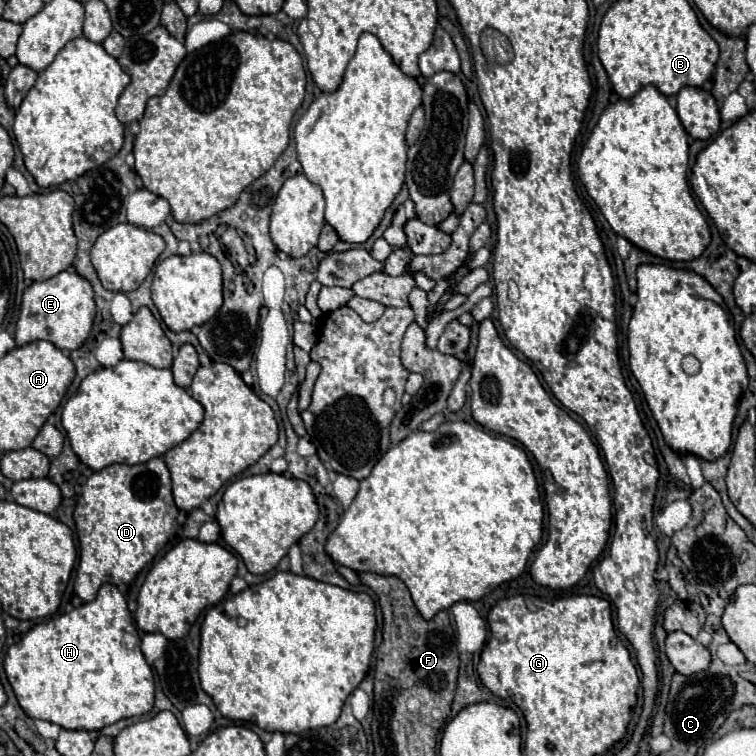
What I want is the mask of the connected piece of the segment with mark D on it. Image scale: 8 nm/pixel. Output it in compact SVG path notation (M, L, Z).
M153 457L141 465L125 465L115 463L101 471L95 471L87 483L83 485L83 491L79 495L79 501L75 505L75 525L77 525L77 537L81 547L79 567L77 567L77 579L75 579L75 593L83 601L93 601L97 595L97 589L105 583L131 583L145 565L149 565L155 555L163 549L163 545L169 541L169 535L177 529L177 515L179 509L171 495L171 477L165 461L161 457Z

